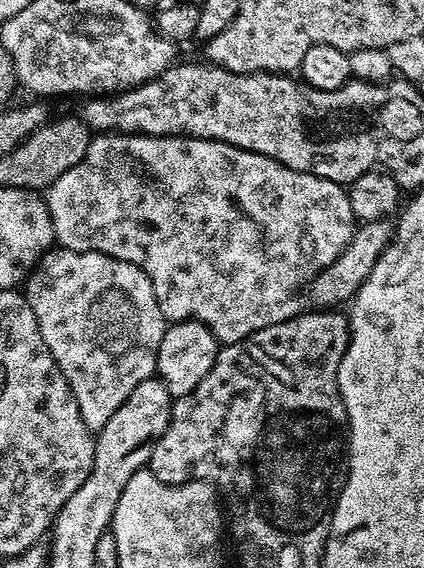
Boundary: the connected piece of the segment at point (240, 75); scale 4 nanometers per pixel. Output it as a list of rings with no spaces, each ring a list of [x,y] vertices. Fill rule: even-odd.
[[[202,62],[203,64],[182,64],[176,63],[174,66],[164,70],[157,78],[153,78],[149,82],[139,85],[137,88],[128,88],[126,92],[118,94],[95,94],[83,104],[83,112],[81,111],[81,119],[86,122],[87,127],[95,134],[142,134],[145,136],[195,136],[198,140],[220,140],[226,144],[232,144],[238,148],[244,148],[250,152],[257,154],[265,154],[269,158],[273,158],[277,162],[281,162],[285,166],[289,166],[298,172],[308,172],[314,176],[320,176],[326,180],[332,180],[338,184],[347,186],[357,178],[361,178],[366,172],[372,171],[376,167],[378,160],[383,160],[387,156],[387,151],[393,148],[392,141],[380,139],[375,136],[375,131],[367,132],[367,136],[363,136],[363,132],[359,132],[359,136],[355,136],[355,128],[351,128],[351,124],[347,124],[347,100],[351,100],[351,96],[355,96],[355,104],[363,104],[363,92],[343,92],[343,96],[339,96],[339,91],[333,90],[326,92],[325,90],[317,90],[308,87],[306,83],[300,82],[298,79],[292,78],[287,74],[278,72],[230,72],[224,68],[218,68],[217,65],[210,62]]]

